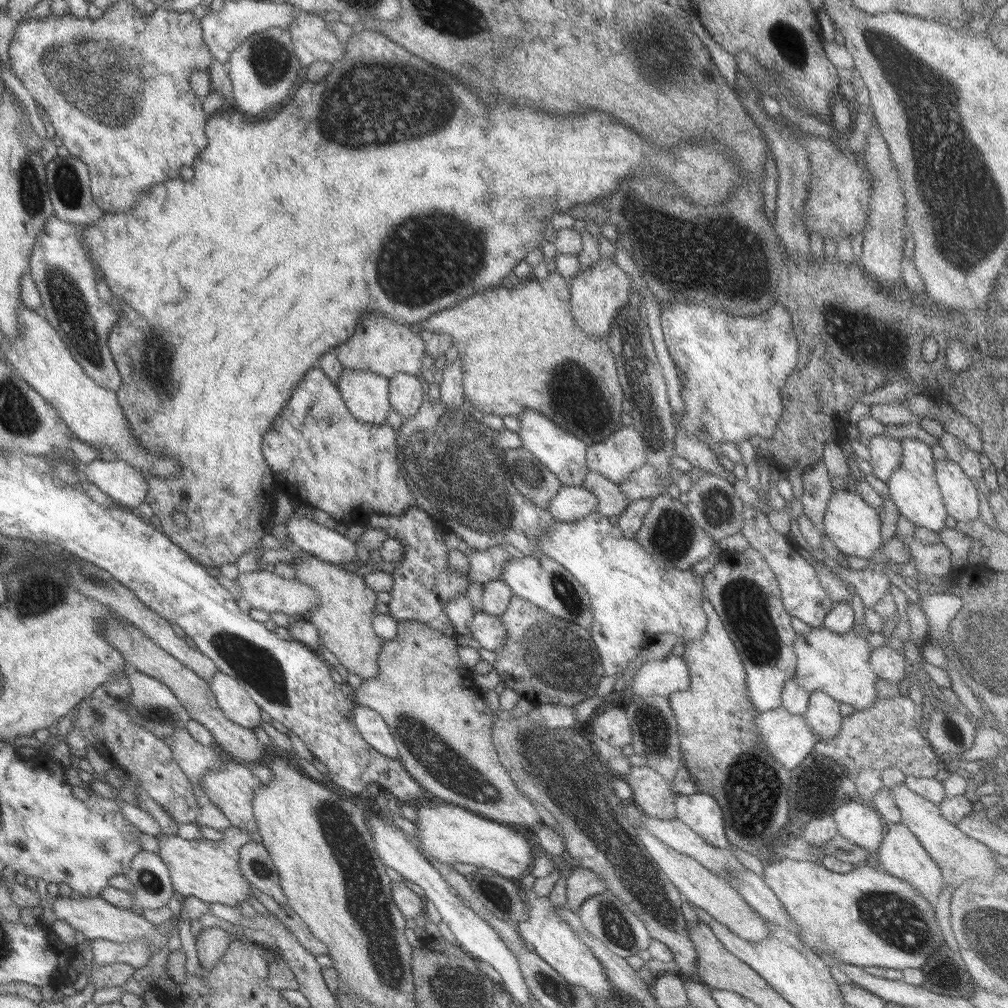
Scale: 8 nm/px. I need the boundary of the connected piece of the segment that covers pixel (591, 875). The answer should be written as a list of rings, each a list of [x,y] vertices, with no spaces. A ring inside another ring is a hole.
[[[577,866],[565,879],[566,902],[563,908],[577,914],[581,903],[589,897],[606,891],[602,878],[587,868]]]

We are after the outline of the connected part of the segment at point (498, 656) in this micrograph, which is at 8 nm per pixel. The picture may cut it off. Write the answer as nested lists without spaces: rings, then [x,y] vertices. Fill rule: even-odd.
[[[511,595],[499,622],[507,632],[507,640],[495,649],[494,670],[503,682],[523,700],[537,706],[559,704],[572,707],[593,696],[597,680],[603,676],[598,652],[589,633],[569,620],[549,616],[518,596]]]

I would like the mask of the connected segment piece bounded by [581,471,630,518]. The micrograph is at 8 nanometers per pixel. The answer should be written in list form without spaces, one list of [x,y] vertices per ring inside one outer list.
[[[587,471],[583,475],[581,487],[597,498],[596,512],[605,518],[619,515],[630,502],[619,492],[616,484],[603,478],[597,472]]]

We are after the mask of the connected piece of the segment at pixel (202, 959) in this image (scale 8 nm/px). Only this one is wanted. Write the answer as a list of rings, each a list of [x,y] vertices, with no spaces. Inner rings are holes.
[[[226,926],[203,928],[194,938],[198,964],[207,970],[220,959],[227,945],[231,942]]]

